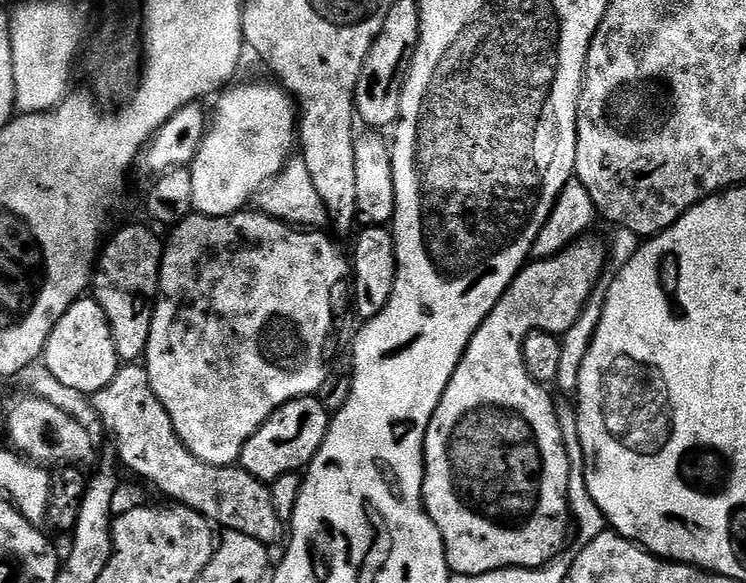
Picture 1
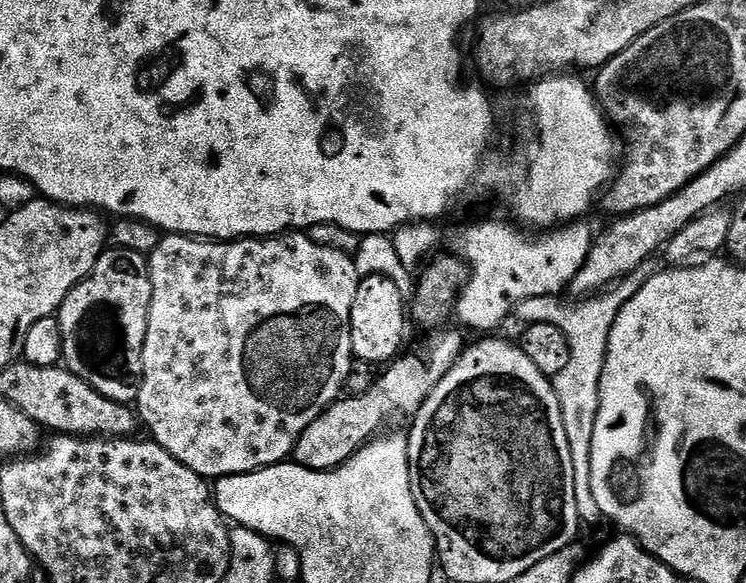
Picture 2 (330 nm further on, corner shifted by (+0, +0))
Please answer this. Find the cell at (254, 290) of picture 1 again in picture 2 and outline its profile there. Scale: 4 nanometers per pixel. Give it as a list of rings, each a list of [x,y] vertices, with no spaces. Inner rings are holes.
[[[168,234],[148,257],[152,297],[150,298],[150,322],[146,326],[146,346],[142,350],[144,377],[138,398],[134,402],[139,419],[148,427],[147,435],[162,446],[182,466],[190,466],[194,474],[209,482],[223,476],[241,476],[268,468],[271,464],[285,463],[295,453],[298,438],[327,408],[341,399],[344,383],[353,362],[350,346],[350,310],[354,310],[354,294],[362,277],[356,269],[356,261],[349,253],[326,246],[318,246],[306,234],[281,234],[271,238],[245,238],[242,240],[210,240],[194,236]]]

